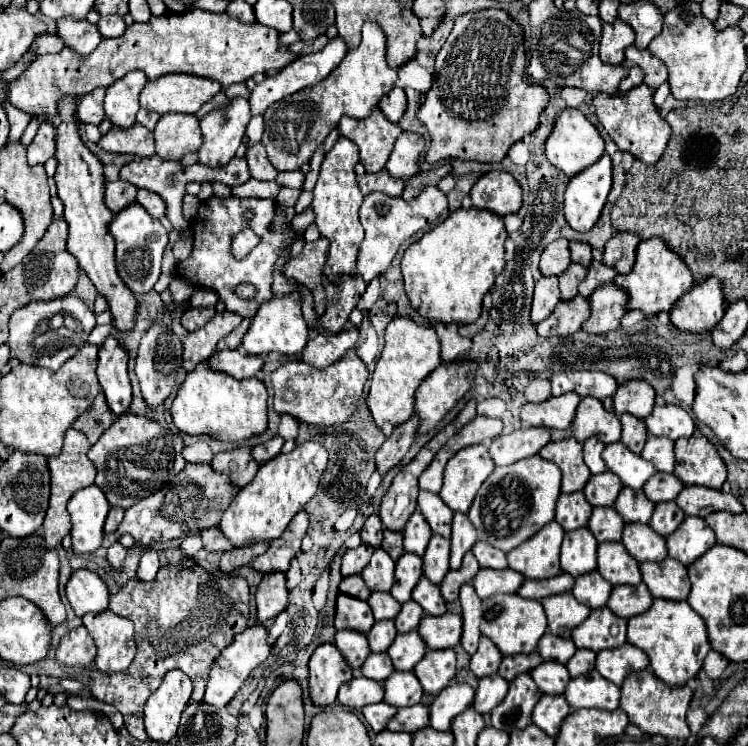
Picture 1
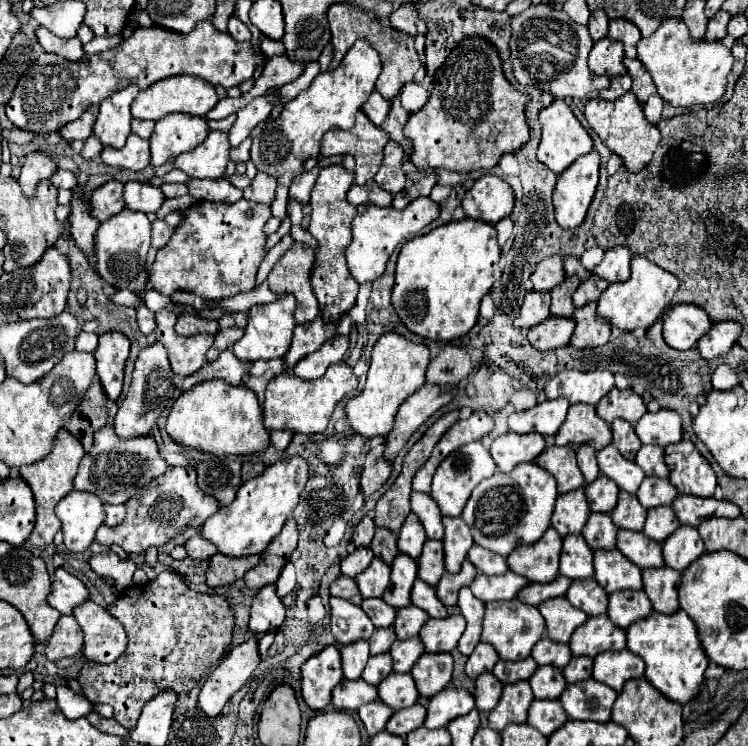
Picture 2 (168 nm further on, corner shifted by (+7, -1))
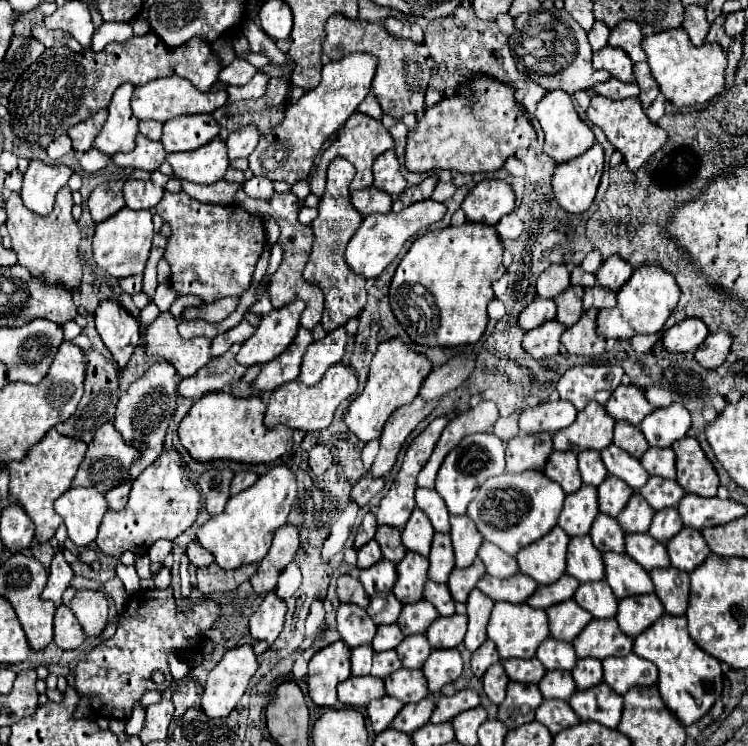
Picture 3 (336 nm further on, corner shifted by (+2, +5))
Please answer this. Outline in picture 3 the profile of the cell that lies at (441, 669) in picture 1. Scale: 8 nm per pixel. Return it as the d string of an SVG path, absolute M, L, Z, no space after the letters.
M435 649L423 665L429 681L429 691L437 693L445 683L453 683L463 671L463 661L457 649Z

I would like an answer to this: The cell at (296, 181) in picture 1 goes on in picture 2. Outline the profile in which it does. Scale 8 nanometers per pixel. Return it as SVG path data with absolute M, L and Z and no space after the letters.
M318 163L312 171L308 171L308 173L304 173L304 175L298 175L298 177L290 183L290 195L292 195L294 199L302 201L302 203L308 203L308 201L310 201L310 191L312 191L312 187L314 187L314 181L316 181L320 169L322 169L322 165Z

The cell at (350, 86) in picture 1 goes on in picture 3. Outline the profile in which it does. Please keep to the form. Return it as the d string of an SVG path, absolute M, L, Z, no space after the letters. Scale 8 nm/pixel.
M353 53L341 61L331 61L323 67L323 79L319 87L307 91L301 99L289 105L285 119L269 135L261 137L257 149L249 155L249 169L255 177L265 177L269 181L285 181L289 185L307 179L315 167L315 157L319 155L325 141L337 133L345 121L355 113L359 103L371 91L373 73L377 61L367 53Z

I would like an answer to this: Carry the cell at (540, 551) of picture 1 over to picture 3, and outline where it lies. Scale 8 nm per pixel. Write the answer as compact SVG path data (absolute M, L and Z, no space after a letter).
M553 527L539 541L523 547L517 553L519 571L533 577L539 585L549 585L565 573L569 535L561 527Z

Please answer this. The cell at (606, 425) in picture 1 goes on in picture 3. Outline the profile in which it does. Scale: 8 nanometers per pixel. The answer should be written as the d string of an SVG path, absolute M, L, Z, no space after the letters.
M591 401L567 429L553 435L555 451L603 451L613 443L615 419L605 413L605 407Z

